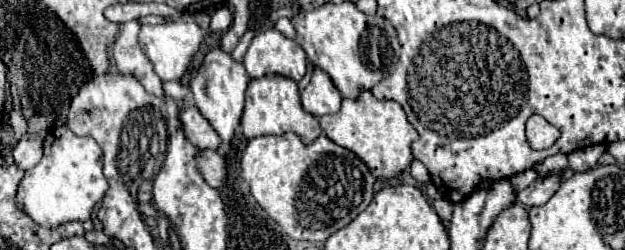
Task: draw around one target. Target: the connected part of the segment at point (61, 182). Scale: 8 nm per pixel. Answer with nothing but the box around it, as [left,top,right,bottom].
[16,126,108,228]

